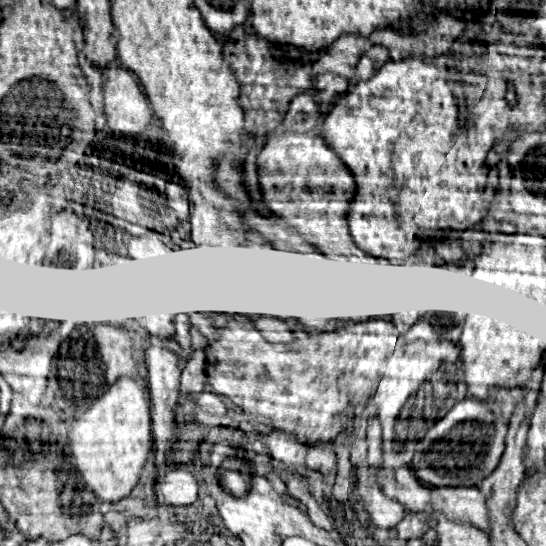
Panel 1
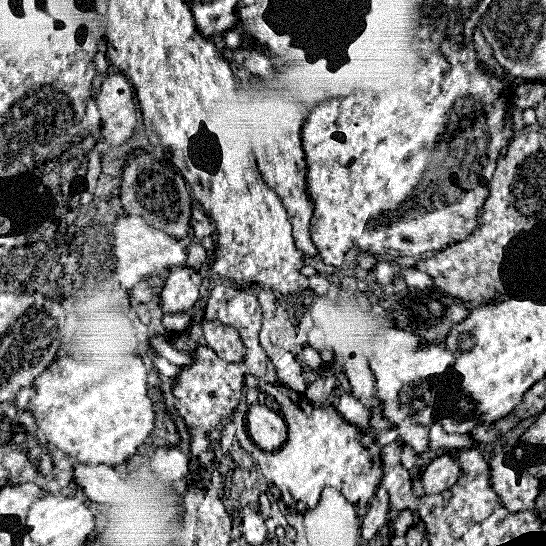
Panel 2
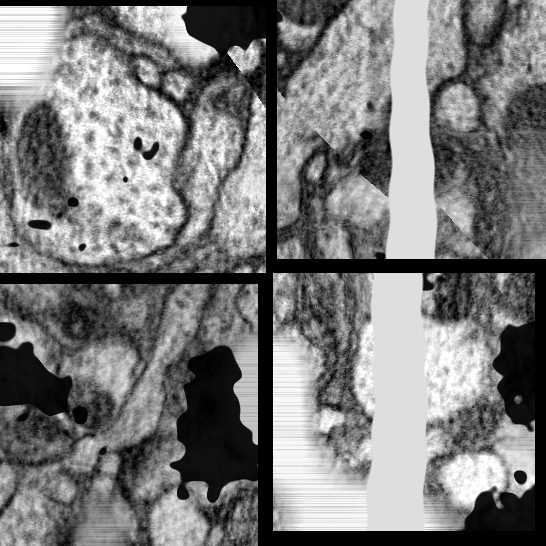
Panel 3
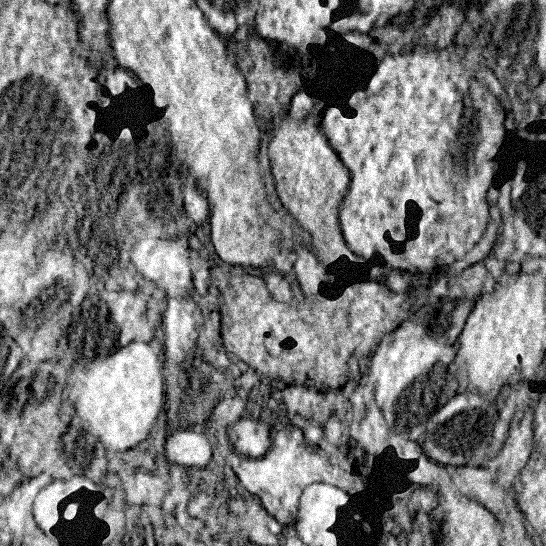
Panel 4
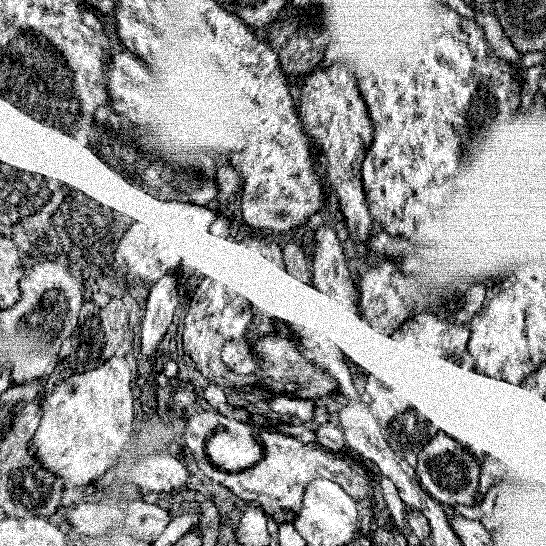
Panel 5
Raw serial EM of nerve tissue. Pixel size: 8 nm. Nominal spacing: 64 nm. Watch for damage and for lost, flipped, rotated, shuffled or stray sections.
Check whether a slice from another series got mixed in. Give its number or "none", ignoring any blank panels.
none

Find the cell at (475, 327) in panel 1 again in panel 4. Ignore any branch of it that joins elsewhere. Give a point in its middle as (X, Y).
(509, 334)

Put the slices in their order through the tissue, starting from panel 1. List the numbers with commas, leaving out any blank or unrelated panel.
1, 4, 5, 3, 2

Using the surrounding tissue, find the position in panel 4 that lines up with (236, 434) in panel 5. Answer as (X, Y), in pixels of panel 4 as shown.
(257, 422)

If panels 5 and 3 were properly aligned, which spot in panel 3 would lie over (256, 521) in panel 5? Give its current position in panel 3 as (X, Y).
(239, 513)

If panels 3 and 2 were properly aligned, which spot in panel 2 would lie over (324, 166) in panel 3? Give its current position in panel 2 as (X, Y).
(192, 223)

